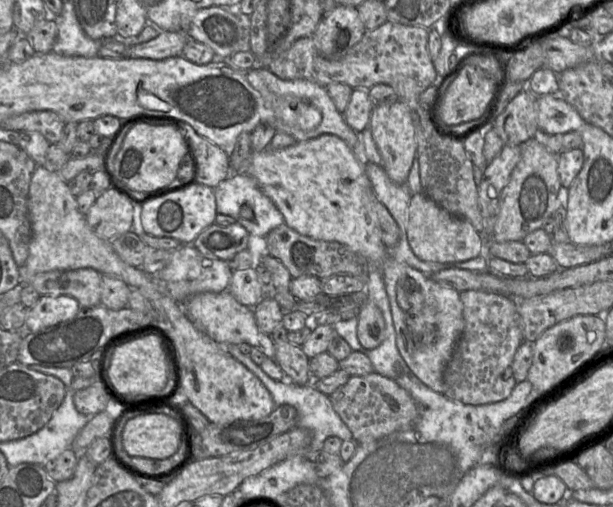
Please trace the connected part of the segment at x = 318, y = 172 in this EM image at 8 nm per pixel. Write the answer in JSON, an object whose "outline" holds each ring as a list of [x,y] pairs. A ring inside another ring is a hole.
{"outline":[[[332,134],[295,142],[292,146],[274,150],[269,147],[253,153],[247,173],[255,178],[284,217],[285,224],[303,236],[314,240],[337,242],[365,257],[383,277],[396,331],[397,348],[414,375],[437,393],[444,393],[443,373],[464,330],[463,305],[460,292],[433,281],[430,276],[394,260],[381,239],[376,214],[366,205],[366,189],[371,182],[365,167],[345,141]]]}

